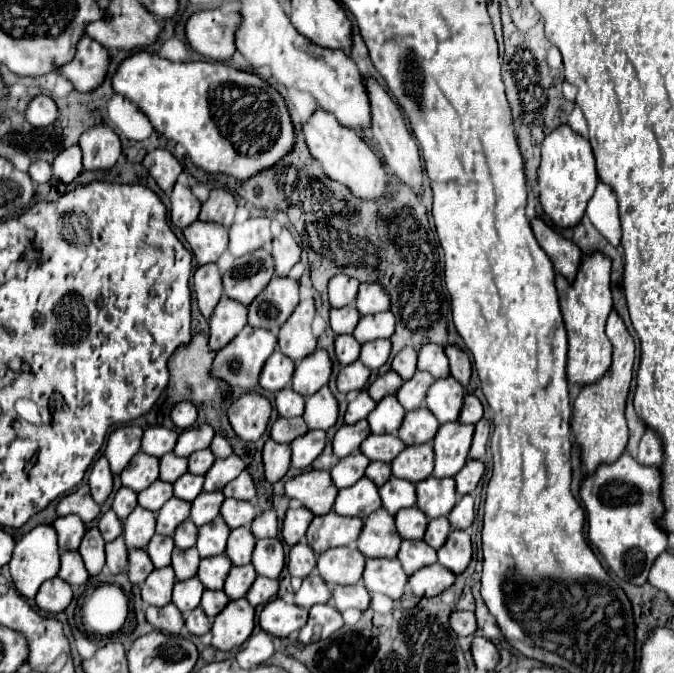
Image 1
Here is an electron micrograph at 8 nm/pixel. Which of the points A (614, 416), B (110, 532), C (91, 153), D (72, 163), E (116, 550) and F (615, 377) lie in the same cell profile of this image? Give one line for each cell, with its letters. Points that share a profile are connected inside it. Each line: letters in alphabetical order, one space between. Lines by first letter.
A F
B
C
D
E

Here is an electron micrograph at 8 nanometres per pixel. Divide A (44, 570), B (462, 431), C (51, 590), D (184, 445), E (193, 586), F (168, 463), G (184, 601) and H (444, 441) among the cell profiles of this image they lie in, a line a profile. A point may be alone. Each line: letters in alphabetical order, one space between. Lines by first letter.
A
B H
C
D
E G
F

